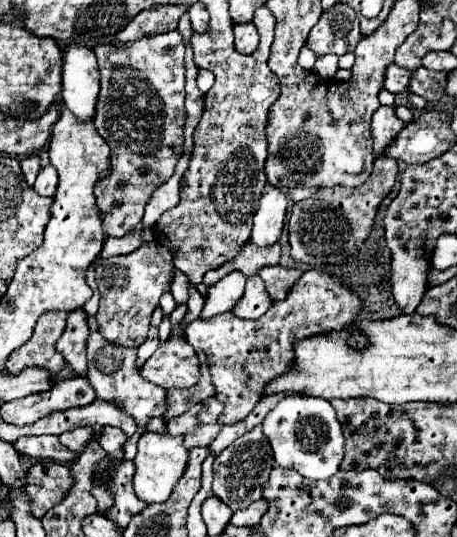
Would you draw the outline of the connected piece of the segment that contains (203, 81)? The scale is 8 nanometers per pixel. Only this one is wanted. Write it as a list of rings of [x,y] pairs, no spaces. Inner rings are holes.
[[[200,69],[200,71],[198,71],[198,89],[200,89],[202,93],[206,93],[212,85],[214,85],[214,75],[212,75],[212,71]]]

